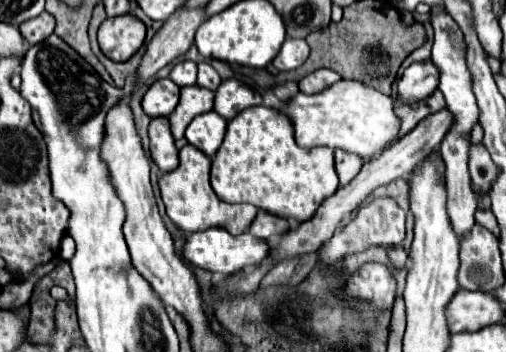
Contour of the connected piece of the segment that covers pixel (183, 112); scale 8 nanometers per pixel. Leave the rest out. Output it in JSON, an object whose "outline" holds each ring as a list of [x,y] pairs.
{"outline":[[[184,86],[180,92],[180,104],[176,106],[176,110],[170,116],[172,136],[176,140],[184,138],[184,130],[188,128],[188,124],[198,114],[212,110],[212,100],[214,100],[214,92],[204,90],[200,86]]]}

